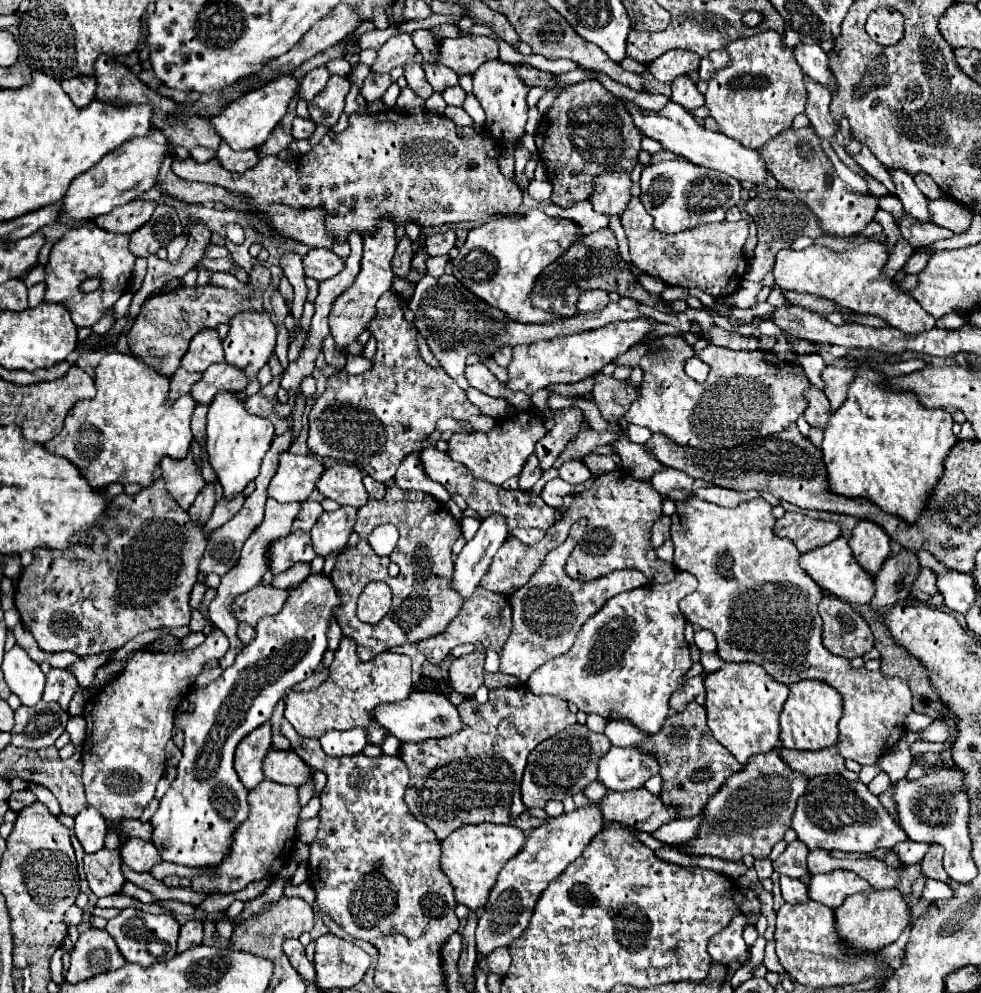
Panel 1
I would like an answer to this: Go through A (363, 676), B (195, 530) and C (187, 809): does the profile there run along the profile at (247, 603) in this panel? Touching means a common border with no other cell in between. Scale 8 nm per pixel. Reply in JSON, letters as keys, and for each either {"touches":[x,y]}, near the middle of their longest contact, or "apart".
{"A":"apart","B":"apart","C":{"touches":[275,613]}}

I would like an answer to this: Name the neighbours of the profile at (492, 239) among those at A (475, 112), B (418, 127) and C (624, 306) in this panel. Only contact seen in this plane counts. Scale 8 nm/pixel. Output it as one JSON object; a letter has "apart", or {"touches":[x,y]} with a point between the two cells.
{"A":"apart","B":{"touches":[502,214]},"C":{"touches":[500,308]}}

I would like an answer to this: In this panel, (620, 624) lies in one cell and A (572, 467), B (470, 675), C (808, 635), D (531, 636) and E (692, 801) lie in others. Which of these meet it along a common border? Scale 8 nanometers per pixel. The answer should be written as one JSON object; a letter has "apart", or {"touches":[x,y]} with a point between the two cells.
{"A":"apart","B":"apart","C":{"touches":[688,594]},"D":{"touches":[582,626]},"E":{"touches":[660,728]}}

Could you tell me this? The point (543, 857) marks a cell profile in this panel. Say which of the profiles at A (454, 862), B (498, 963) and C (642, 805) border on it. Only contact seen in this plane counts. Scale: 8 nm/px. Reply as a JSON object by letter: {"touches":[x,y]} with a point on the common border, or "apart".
{"A":{"touches":[501,870]},"B":{"touches":[495,949]},"C":{"touches":[601,812]}}

